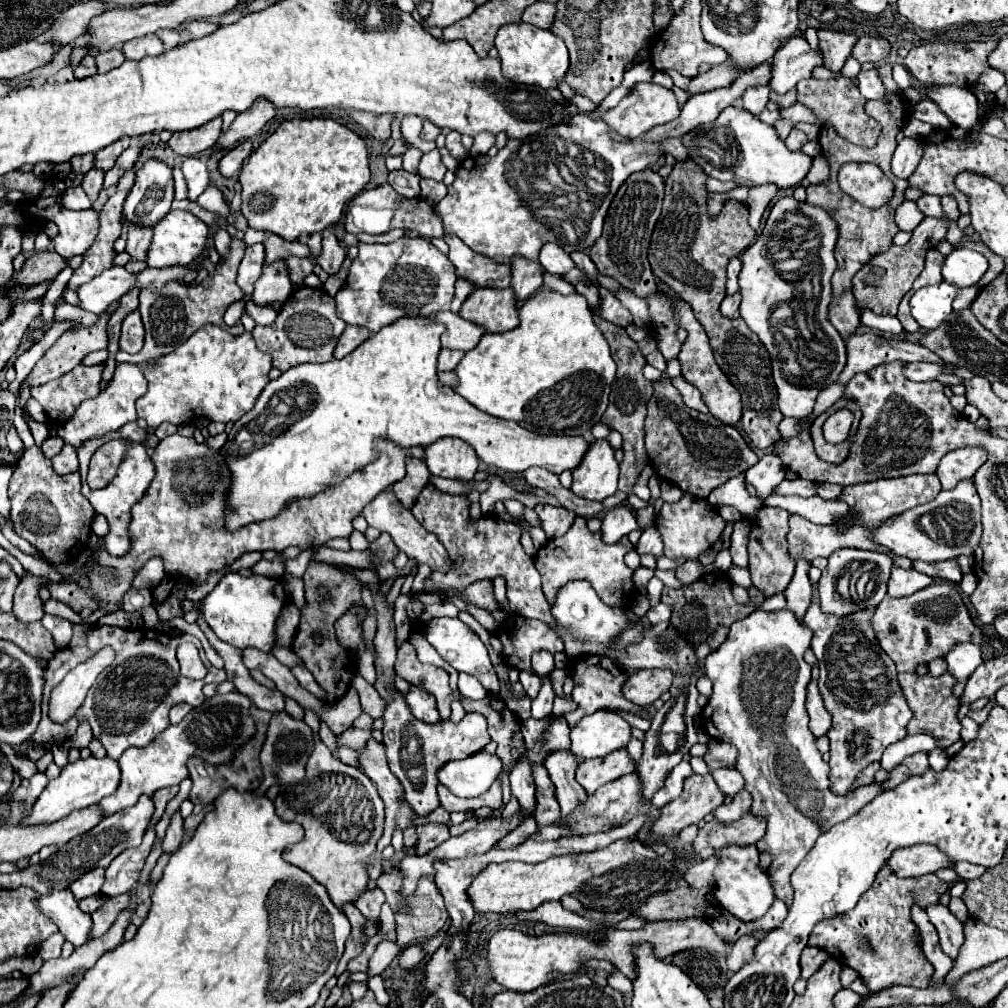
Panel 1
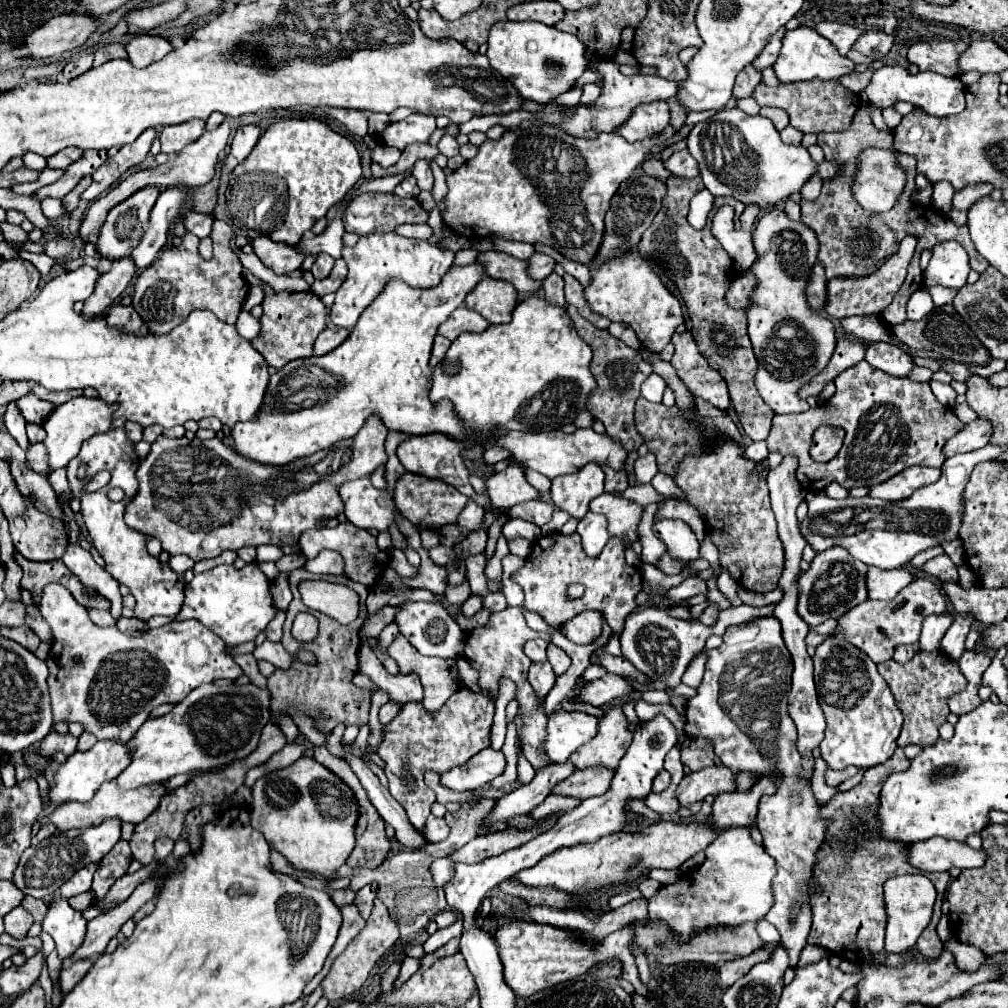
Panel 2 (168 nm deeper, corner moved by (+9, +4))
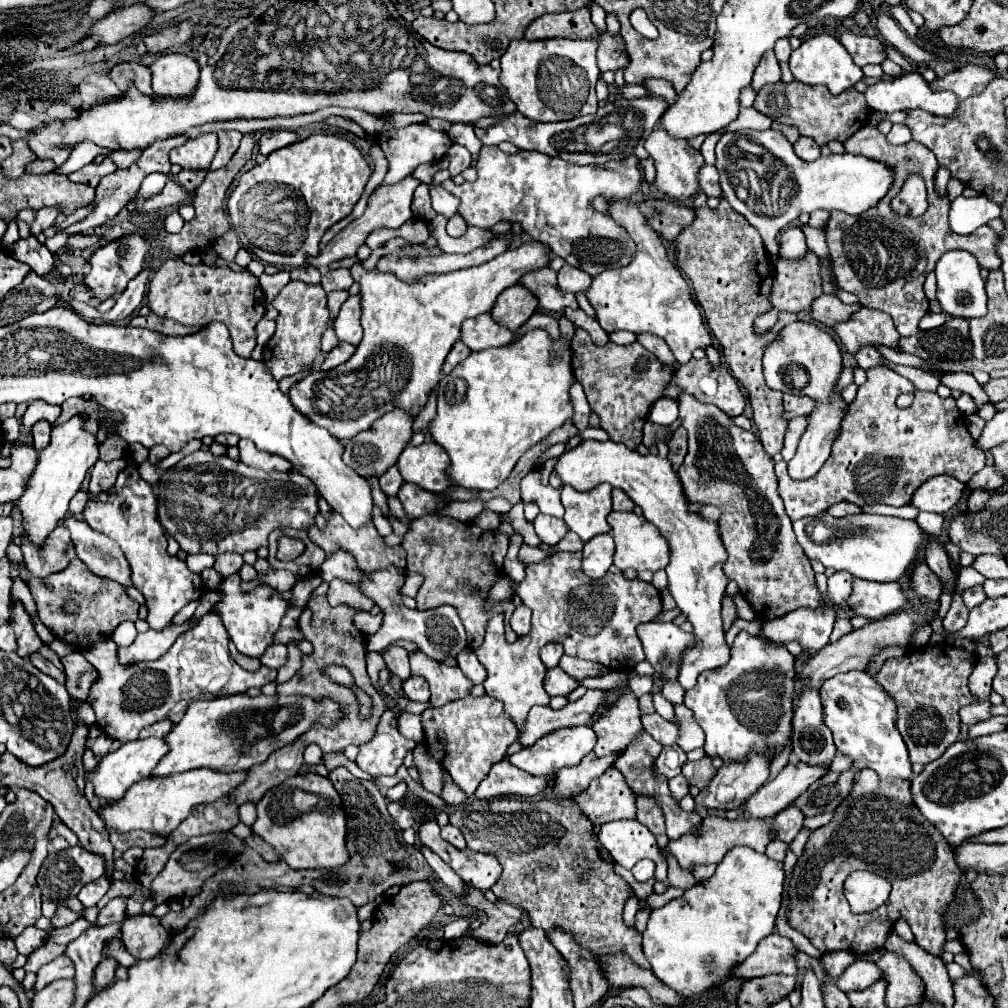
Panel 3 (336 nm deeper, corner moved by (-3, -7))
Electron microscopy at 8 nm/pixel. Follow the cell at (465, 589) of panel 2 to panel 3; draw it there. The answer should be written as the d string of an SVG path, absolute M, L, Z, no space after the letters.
M569 532L567 536L559 542L559 544L555 546L548 546L544 543L540 543L539 548L543 551L546 551L550 554L554 554L560 551L567 551L567 552L580 552L582 551L584 546L583 542L579 542L579 538L573 534L573 532Z

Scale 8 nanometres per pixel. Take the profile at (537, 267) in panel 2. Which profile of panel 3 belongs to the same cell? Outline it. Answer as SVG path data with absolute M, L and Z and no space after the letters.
M565 264L559 274L557 274L557 284L563 292L585 292L591 284L591 276L585 274L583 270L579 268L573 268L569 264Z

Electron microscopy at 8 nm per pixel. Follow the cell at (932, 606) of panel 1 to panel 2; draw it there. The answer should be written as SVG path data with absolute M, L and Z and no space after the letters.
M919 577L913 583L909 583L905 589L901 589L893 601L867 599L863 603L855 605L853 609L849 609L839 619L835 633L843 635L845 641L849 641L857 649L861 649L869 659L881 663L881 661L887 661L893 657L893 647L919 641L923 617L927 617L931 613L945 613L945 609L947 609L947 601L945 601L945 595L941 593L941 589L935 583L931 583L929 579Z

